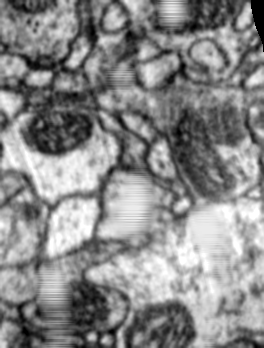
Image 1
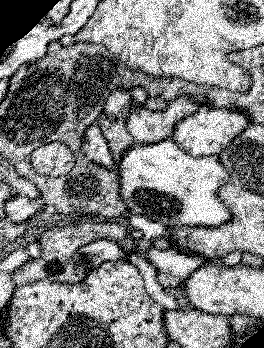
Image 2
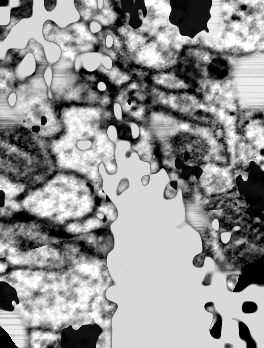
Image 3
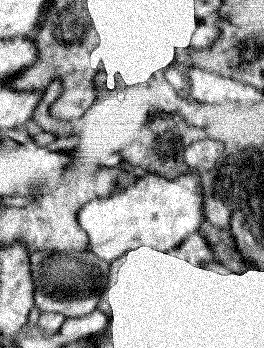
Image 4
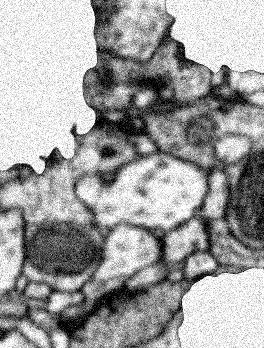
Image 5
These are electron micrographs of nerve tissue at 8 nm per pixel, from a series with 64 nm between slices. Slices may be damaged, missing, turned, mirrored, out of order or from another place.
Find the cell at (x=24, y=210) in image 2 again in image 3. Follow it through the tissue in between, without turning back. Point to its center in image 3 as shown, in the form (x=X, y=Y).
(x=256, y=132)

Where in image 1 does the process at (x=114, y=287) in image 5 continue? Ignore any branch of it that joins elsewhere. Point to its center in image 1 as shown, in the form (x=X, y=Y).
(x=69, y=225)

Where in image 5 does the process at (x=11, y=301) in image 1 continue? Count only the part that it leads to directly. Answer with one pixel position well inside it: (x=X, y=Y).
(x=41, y=291)

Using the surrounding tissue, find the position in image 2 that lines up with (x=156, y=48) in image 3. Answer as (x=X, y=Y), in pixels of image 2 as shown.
(x=117, y=283)

